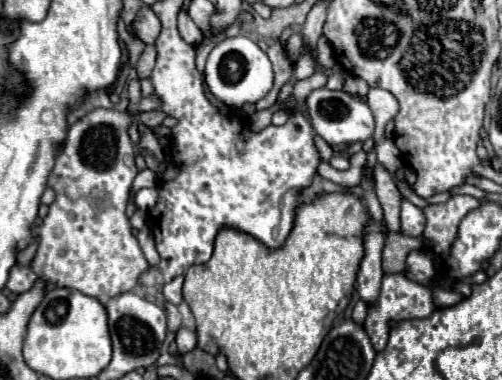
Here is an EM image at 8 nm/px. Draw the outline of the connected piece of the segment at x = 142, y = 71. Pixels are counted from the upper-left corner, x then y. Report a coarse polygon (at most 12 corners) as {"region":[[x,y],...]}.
{"region":[[147,45],[140,54],[136,72],[147,79],[156,63],[154,45]]}

